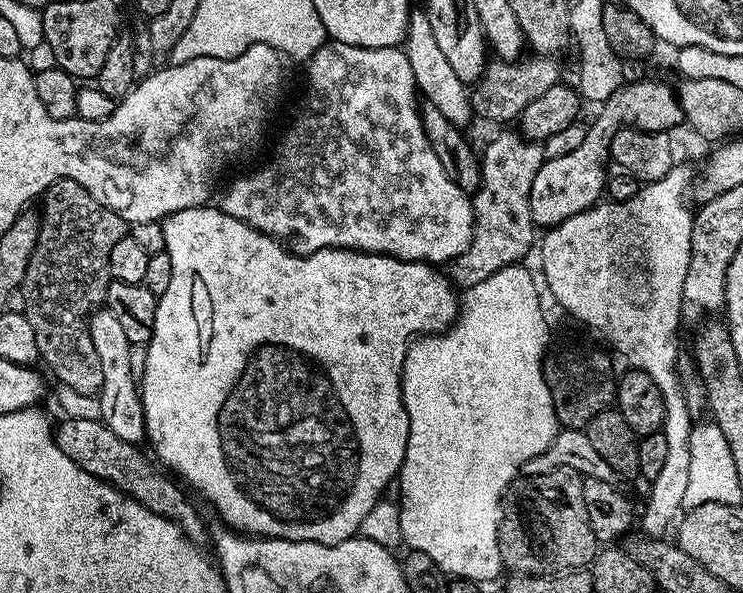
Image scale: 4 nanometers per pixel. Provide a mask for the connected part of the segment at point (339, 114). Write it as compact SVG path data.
M325 42L306 62L308 68L308 89L304 92L304 109L296 116L296 121L284 132L280 145L272 152L272 157L261 168L240 176L228 184L224 197L218 206L230 218L238 218L254 230L286 242L287 247L298 256L309 256L323 248L350 248L354 252L377 252L379 256L396 256L399 260L419 260L433 266L444 266L465 252L472 243L474 214L469 193L450 182L450 174L442 170L442 162L431 149L423 130L418 107L418 89L414 82L414 70L410 70L410 58L406 58L403 47L363 48L349 44Z

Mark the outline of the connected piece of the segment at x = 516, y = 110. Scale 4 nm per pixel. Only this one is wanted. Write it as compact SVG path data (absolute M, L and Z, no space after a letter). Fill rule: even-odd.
M528 54L515 60L496 58L493 61L493 64L491 61L481 71L480 79L471 89L470 101L472 111L479 119L481 116L482 119L493 120L496 124L503 120L515 121L534 98L546 94L546 90L550 90L550 86L554 86L561 79L560 60L550 56Z

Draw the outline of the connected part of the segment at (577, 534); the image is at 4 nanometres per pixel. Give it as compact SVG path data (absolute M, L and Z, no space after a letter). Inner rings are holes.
M555 468L537 476L520 476L509 484L502 501L500 529L496 531L500 563L509 573L554 575L583 569L595 557L598 541L594 538L594 530L590 530L590 518L582 498L583 485L584 476L569 468Z

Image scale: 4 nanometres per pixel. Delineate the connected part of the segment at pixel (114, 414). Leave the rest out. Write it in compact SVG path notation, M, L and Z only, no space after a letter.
M107 306L101 307L88 317L88 329L94 342L94 351L98 353L98 362L102 362L104 381L98 393L99 419L103 420L110 430L114 430L114 434L118 434L122 442L139 445L145 439L146 433L144 431L144 407L140 401L138 380L130 362L130 350L133 345L122 331L118 318L114 318L114 314Z

